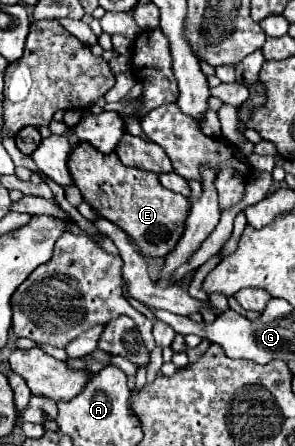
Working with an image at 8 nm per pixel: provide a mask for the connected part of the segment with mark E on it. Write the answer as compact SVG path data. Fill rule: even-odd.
M79 143L71 151L67 167L73 185L81 191L83 199L101 217L121 227L145 257L165 257L175 247L189 213L189 199L179 193L167 191L159 183L155 173L127 167L115 153L103 155L101 151L95 151L91 143Z

